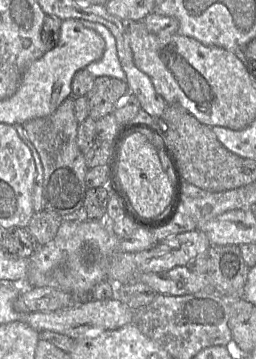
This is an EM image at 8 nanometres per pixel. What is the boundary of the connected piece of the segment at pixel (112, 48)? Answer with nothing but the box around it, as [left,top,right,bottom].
[80,20,127,81]

